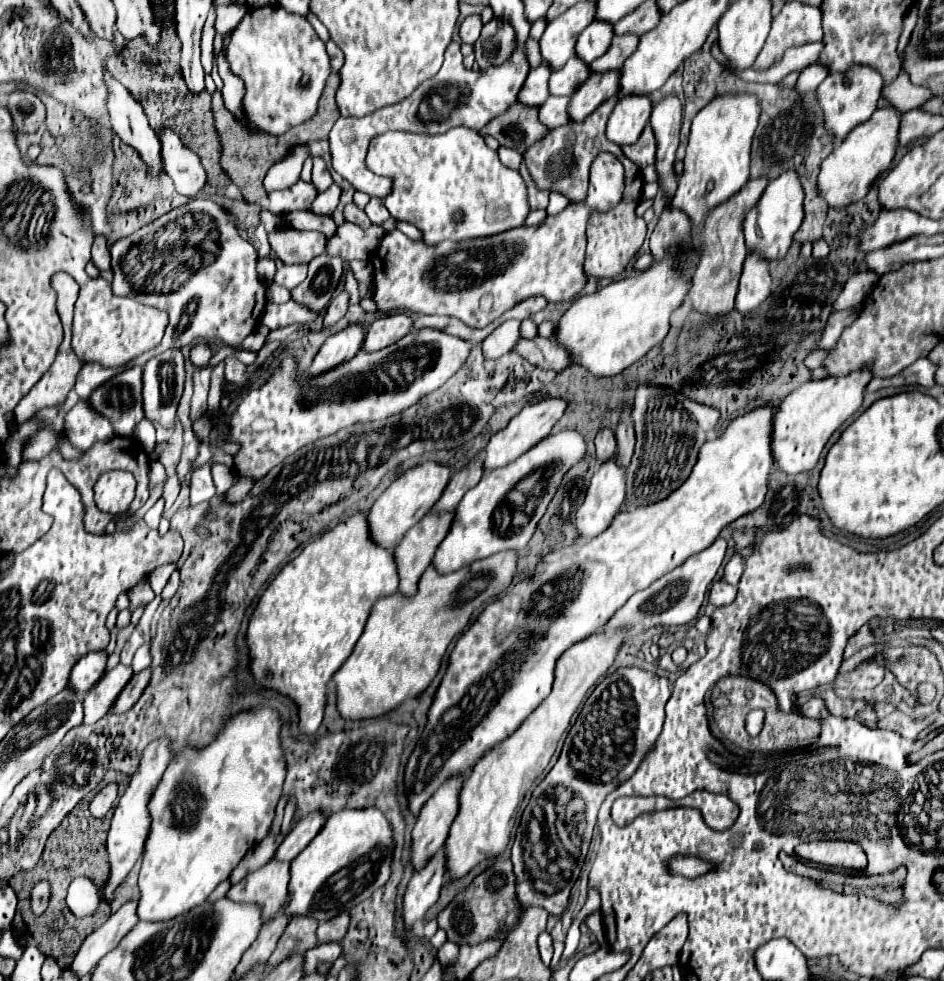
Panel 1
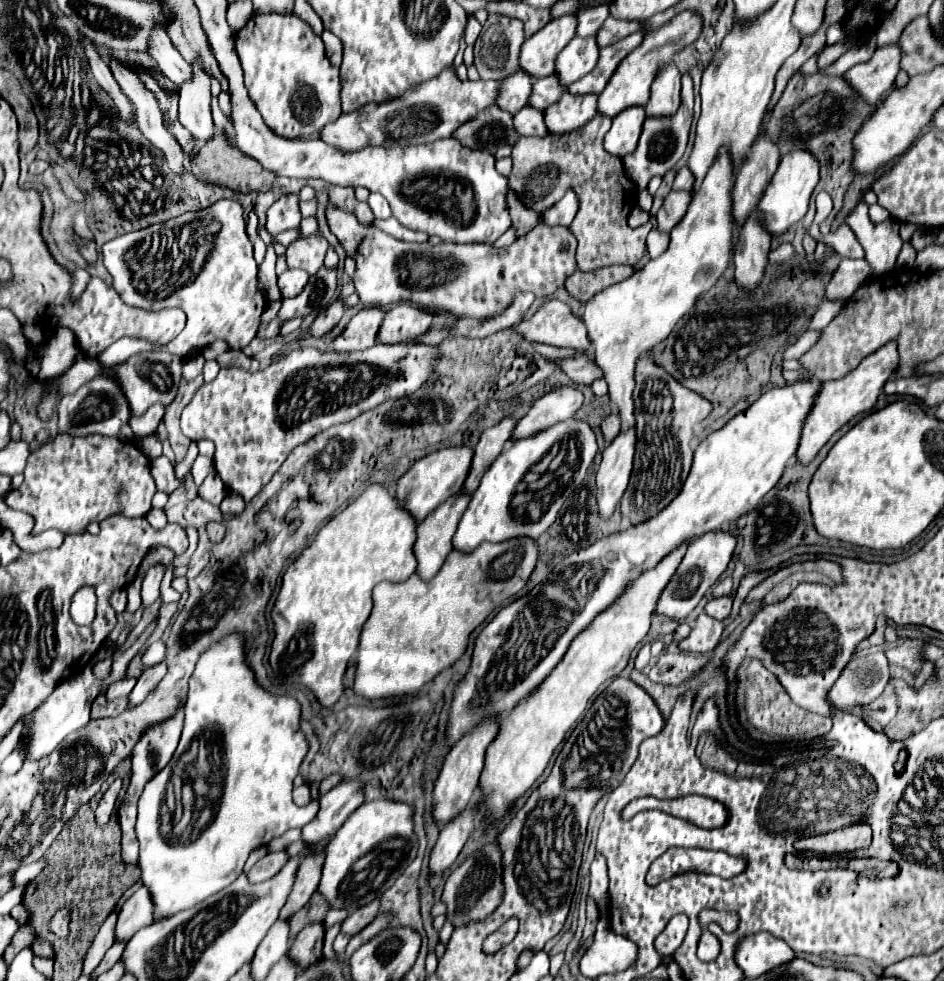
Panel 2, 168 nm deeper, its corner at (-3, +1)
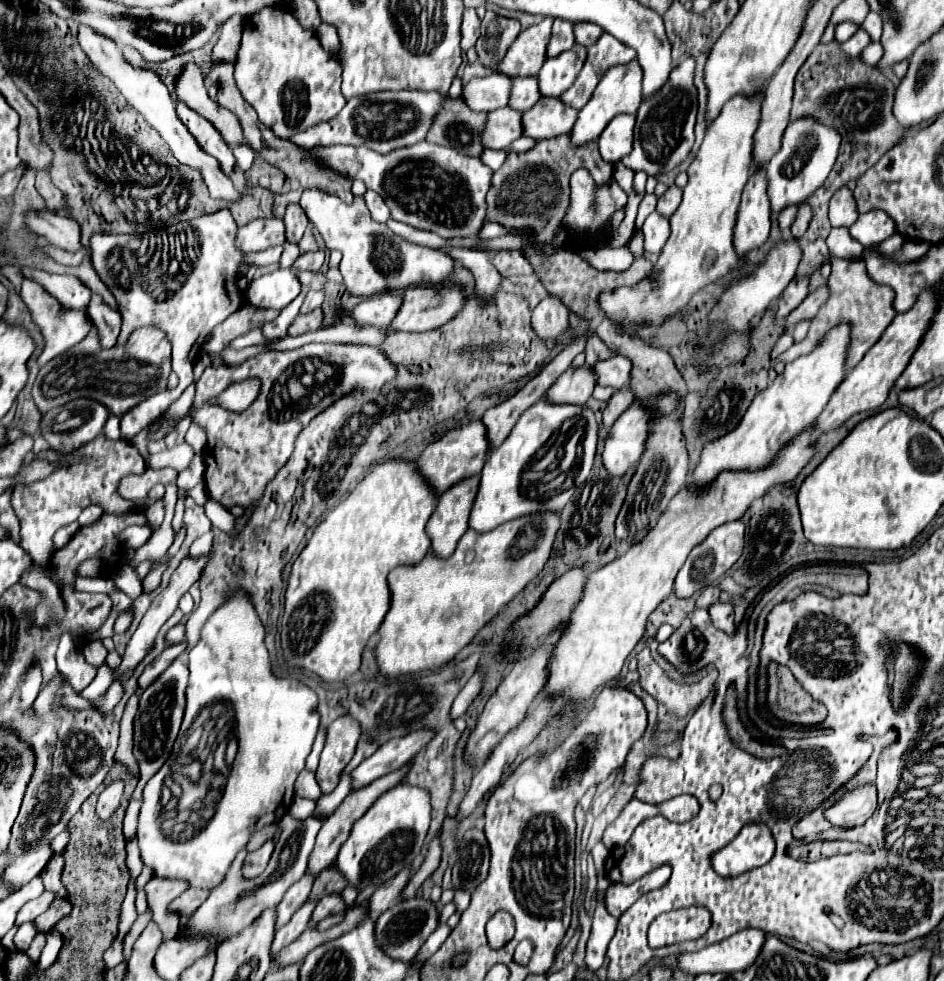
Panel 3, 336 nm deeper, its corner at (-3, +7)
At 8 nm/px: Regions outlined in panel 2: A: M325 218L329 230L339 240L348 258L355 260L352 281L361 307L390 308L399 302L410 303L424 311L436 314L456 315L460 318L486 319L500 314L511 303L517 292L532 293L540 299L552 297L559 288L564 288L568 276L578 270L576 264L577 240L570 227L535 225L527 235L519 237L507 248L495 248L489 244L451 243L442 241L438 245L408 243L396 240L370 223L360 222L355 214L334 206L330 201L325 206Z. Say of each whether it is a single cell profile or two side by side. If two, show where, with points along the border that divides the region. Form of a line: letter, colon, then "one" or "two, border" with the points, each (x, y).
A: one

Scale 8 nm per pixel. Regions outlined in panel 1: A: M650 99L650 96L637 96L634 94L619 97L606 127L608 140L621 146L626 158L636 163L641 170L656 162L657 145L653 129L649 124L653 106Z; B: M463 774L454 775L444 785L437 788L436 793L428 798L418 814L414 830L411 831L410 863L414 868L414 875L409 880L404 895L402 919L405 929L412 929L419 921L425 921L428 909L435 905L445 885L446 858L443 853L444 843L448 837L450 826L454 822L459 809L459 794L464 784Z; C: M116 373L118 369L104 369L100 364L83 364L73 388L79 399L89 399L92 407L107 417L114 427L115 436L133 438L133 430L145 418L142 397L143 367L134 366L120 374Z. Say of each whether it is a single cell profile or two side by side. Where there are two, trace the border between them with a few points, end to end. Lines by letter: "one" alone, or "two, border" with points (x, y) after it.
A: two, border (649, 124), (641, 131), (635, 141), (621, 146)
B: two, border (442, 850), (439, 850), (421, 869), (415, 871)
C: two, border (116, 375), (105, 380), (89, 398)

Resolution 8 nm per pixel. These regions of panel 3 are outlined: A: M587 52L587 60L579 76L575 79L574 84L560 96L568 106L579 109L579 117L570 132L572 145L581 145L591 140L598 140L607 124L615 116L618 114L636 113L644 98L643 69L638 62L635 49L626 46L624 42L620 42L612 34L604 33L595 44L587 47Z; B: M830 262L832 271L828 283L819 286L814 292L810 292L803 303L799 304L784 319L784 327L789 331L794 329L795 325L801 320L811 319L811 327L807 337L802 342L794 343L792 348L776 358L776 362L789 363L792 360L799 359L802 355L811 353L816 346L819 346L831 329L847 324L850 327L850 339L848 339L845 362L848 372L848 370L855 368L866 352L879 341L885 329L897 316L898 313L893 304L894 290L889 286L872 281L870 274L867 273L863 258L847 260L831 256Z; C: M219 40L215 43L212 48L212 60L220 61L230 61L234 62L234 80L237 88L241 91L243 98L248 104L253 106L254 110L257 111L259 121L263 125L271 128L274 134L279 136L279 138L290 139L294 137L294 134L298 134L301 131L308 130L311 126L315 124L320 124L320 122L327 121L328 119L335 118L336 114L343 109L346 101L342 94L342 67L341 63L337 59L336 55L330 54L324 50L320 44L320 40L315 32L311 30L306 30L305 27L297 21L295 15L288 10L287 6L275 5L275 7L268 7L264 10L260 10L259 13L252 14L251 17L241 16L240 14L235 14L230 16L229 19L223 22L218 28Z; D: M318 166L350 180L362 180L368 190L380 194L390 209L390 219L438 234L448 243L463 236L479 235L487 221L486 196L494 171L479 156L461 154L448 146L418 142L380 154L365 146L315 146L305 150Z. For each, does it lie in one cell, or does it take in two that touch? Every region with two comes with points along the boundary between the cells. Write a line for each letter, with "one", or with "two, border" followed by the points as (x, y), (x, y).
A: two, border (636, 57), (627, 63), (613, 65), (602, 76), (595, 86), (593, 93), (579, 109)
B: two, border (828, 283), (829, 296), (811, 319)
C: two, border (245, 18), (239, 40), (234, 62)
D: one

